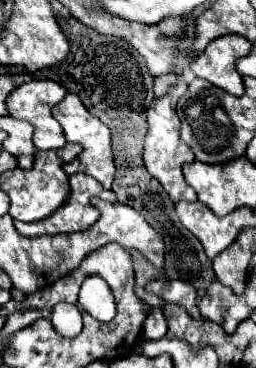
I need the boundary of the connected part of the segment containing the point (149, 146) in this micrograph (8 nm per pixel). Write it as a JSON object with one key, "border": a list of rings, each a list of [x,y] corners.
{"border":[[[178,81],[176,85],[172,85],[168,89],[168,93],[164,97],[156,99],[146,111],[146,115],[148,115],[148,133],[146,133],[146,141],[144,141],[144,165],[146,165],[148,173],[160,181],[164,191],[170,195],[172,203],[178,203],[178,201],[190,201],[192,203],[192,201],[196,201],[194,189],[188,187],[184,177],[182,177],[182,165],[188,163],[188,161],[194,161],[194,153],[190,151],[190,147],[184,145],[178,139],[180,119],[176,115],[176,103],[178,103],[178,99],[184,91],[186,91],[184,81]]]}

